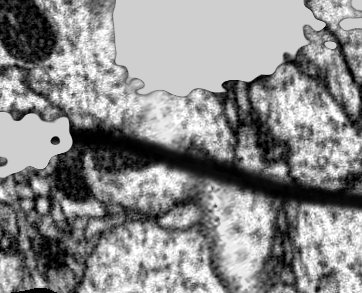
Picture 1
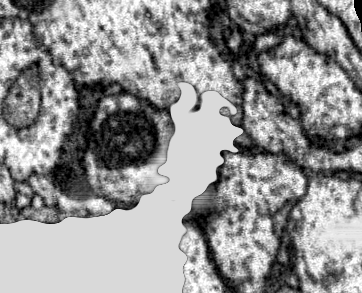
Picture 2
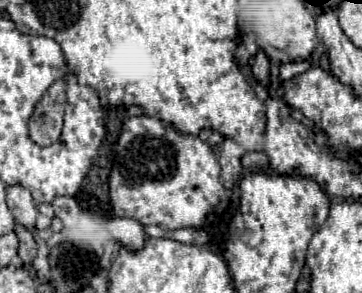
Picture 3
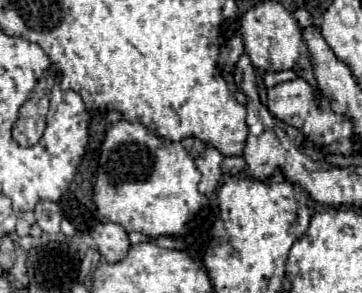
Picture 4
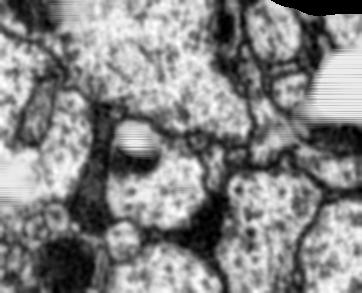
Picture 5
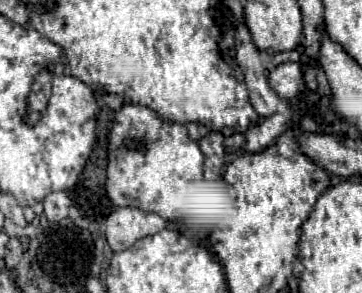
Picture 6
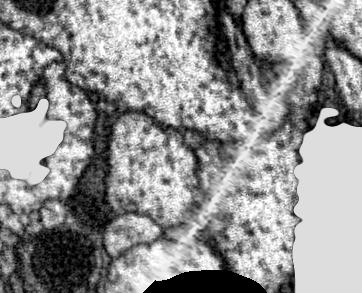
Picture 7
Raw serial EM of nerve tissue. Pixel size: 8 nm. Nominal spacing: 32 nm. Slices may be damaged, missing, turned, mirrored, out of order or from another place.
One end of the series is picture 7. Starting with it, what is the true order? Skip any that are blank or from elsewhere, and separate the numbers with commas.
7, 6, 5, 4, 3, 2, 1

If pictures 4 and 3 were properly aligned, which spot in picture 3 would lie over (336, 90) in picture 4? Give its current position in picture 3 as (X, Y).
(353, 81)

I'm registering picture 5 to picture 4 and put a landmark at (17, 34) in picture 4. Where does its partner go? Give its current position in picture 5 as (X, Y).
(17, 36)

